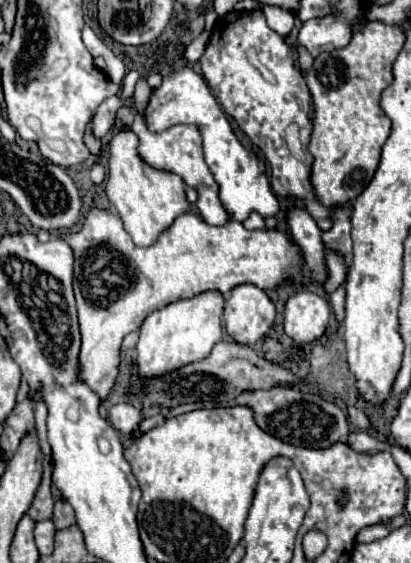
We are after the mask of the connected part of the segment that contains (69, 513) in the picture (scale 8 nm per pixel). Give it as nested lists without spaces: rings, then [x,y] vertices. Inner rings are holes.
[[[65,500],[55,502],[53,522],[55,522],[57,528],[63,528],[63,526],[71,526],[71,524],[75,524],[75,512],[73,512],[73,508],[71,508]]]

